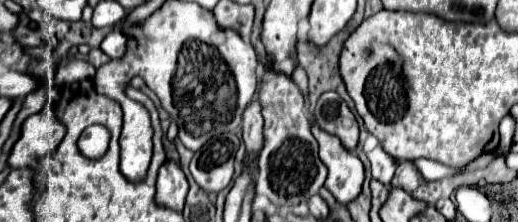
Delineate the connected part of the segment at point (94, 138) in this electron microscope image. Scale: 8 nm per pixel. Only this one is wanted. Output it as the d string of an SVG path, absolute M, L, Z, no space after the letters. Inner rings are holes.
M93 125L83 131L79 139L79 149L85 153L89 159L97 159L105 153L109 145L109 131L103 125Z

